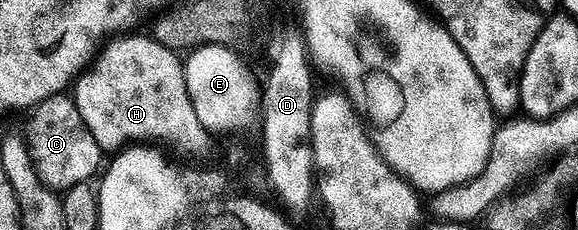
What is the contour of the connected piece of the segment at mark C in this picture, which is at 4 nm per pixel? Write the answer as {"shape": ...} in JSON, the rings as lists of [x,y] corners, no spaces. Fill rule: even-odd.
{"shape":[[[69,94],[53,95],[40,101],[29,115],[30,121],[24,130],[26,145],[39,177],[55,192],[67,191],[77,183],[90,183],[99,174],[104,152],[98,146],[96,137],[92,137],[88,125],[84,125],[84,117],[80,117],[80,109],[76,109]]]}

